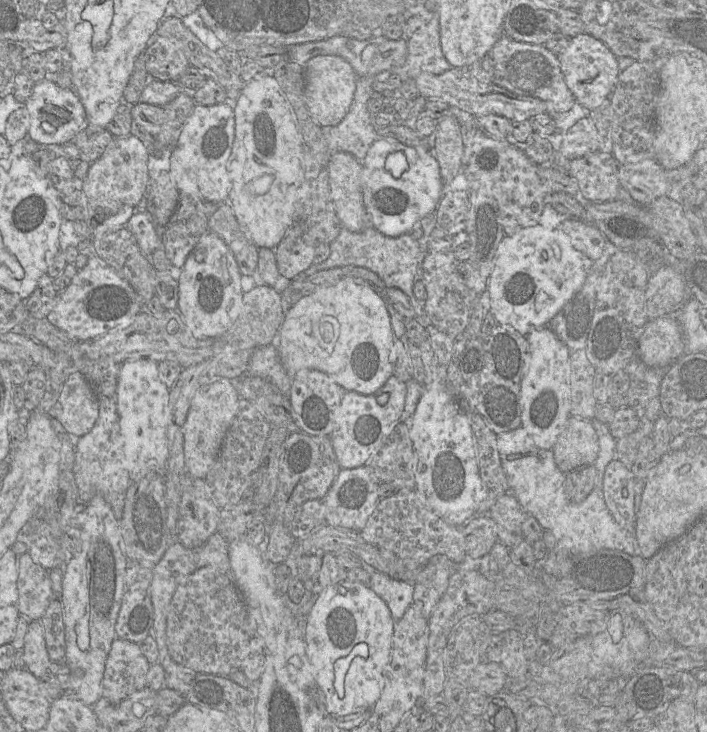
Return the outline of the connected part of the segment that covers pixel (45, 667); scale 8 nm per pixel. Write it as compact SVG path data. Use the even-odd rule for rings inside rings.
M40 620L29 621L24 637L23 656L25 668L40 679L49 672L49 659Z

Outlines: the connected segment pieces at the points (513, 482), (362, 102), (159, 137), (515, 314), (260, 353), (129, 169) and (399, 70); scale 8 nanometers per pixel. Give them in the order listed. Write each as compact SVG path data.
M592 419L591 423L597 433L599 440L599 454L594 462L596 468L595 486L589 495L579 503L571 502L565 491L565 477L556 465L552 450L540 449L537 447L531 436L520 426L514 430L503 432L497 436L497 448L501 459L501 465L506 477L509 493L512 493L520 503L523 510L532 515L543 528L550 530L555 537L555 556L559 550L569 550L578 554L594 554L602 549L610 549L624 552L631 556L641 556L640 550L633 535L622 529L612 517L608 510L603 496L603 479L607 465L616 458L616 439L611 435L608 424L597 419Z
M358 76L352 104L345 117L336 126L322 127L331 153L350 153L361 164L370 145L378 138L377 127L367 106L374 79L372 76Z
M138 101L131 106L131 115L134 123L154 138L156 147L175 147L181 131L173 128L163 106Z
M537 224L506 235L498 246L487 287L491 297L490 312L498 325L511 326L521 335L546 326L584 284L588 274L587 260L573 247L569 235L559 228L547 229Z
M272 344L253 351L247 374L269 380L289 397L292 376L285 369L277 349Z
M136 136L113 137L102 156L90 164L82 191L87 197L88 211L85 220L90 239L81 239L77 245L79 254L94 254L92 237L125 227L131 216L136 213L135 207L148 190L149 148Z
M433 3L433 9L422 11L420 16L424 21L423 28L410 39L407 40L407 56L403 65L393 68L391 73L406 75L414 79L418 74L427 72L435 75L442 74L451 69L448 61L443 55L440 43L440 27L439 27L439 7Z

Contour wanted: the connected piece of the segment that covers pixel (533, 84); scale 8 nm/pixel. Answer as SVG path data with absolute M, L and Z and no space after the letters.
M503 35L489 53L493 61L493 83L518 96L539 99L551 104L551 109L558 113L568 112L578 103L568 89L561 71L558 56L544 45L515 41Z

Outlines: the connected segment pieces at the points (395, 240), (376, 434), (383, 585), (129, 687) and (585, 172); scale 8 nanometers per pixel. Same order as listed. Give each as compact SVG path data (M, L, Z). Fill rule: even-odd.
M372 226L360 232L351 232L342 227L337 238L330 244L328 258L312 266L302 275L312 275L318 271L342 266L356 266L367 268L376 273L387 287L400 289L409 298L415 316L425 315L424 301L419 301L414 293L413 286L419 278L422 261L428 251L424 243L418 243L410 233L398 237L387 237Z
M392 375L375 393L369 395L344 391L340 404L337 428L329 435L341 469L353 469L369 463L379 451L383 440L402 417L407 386Z
M370 570L368 586L387 604L395 622L403 617L413 603L414 583L396 580Z
M115 638L106 658L101 683L101 695L112 704L118 704L147 687L150 664L139 644Z
M597 152L571 161L568 173L577 181L581 195L586 201L608 202L617 198L631 199L619 182L619 165L612 153Z

